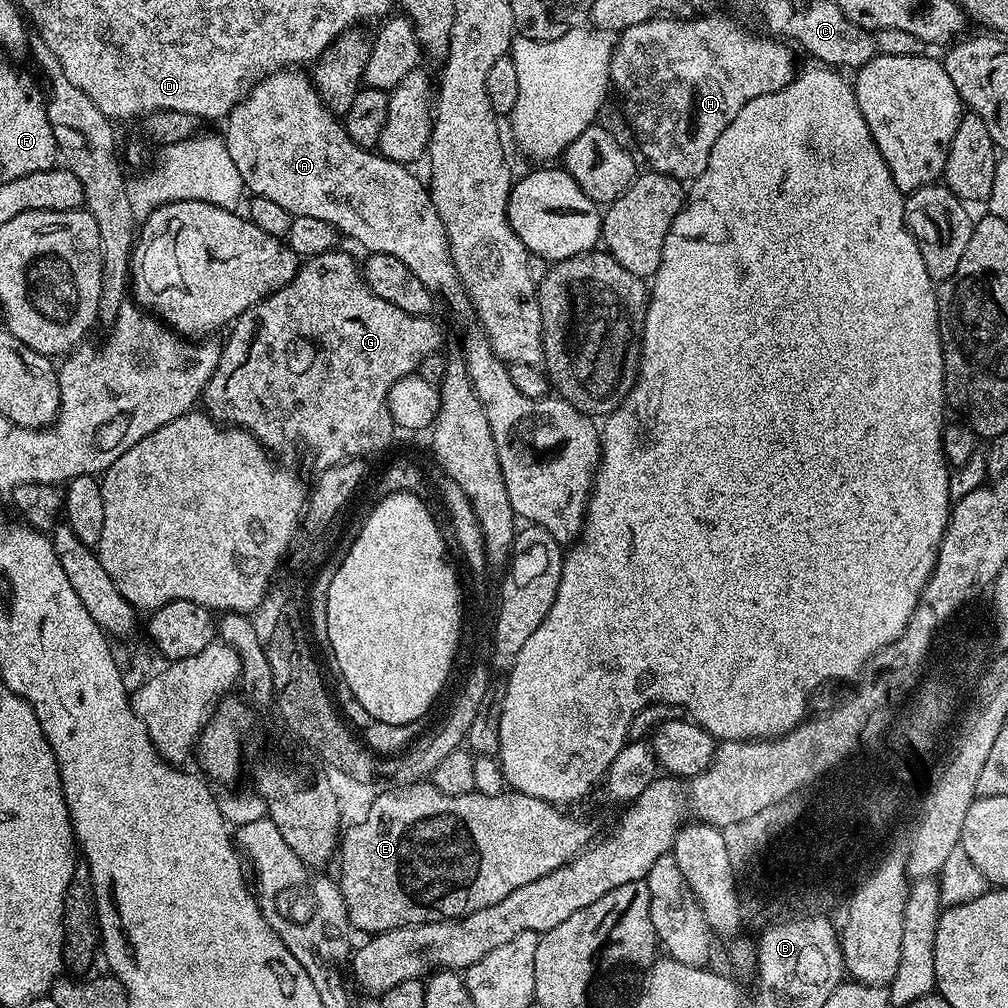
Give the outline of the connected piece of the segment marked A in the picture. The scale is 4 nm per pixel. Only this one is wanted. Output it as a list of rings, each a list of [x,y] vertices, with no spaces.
[[[273,70],[267,76],[256,81],[247,96],[232,107],[231,112],[226,117],[226,123],[222,129],[224,145],[226,150],[230,150],[230,158],[234,158],[234,166],[238,166],[238,174],[242,174],[242,182],[245,189],[252,196],[270,198],[278,206],[283,206],[291,216],[305,216],[306,218],[322,218],[322,222],[330,222],[336,228],[341,237],[349,236],[356,244],[361,244],[365,248],[365,253],[390,254],[393,258],[398,258],[398,262],[406,262],[414,274],[425,284],[437,297],[444,296],[444,300],[456,312],[468,312],[470,301],[464,289],[464,283],[460,280],[460,274],[452,261],[452,252],[448,248],[448,235],[442,226],[442,218],[438,218],[438,210],[432,201],[432,194],[427,183],[424,184],[412,173],[411,167],[399,164],[393,160],[387,160],[380,155],[379,151],[369,150],[358,146],[348,136],[348,130],[343,123],[335,116],[331,110],[322,102],[322,98],[316,92],[316,86],[312,83],[311,75],[304,70]]]

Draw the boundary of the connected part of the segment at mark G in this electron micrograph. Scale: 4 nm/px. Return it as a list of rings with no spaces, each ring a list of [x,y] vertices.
[[[333,250],[326,254],[307,257],[289,284],[282,286],[282,290],[270,294],[252,308],[247,308],[234,321],[227,333],[227,335],[229,334],[228,341],[223,341],[218,366],[210,378],[210,382],[204,387],[202,397],[202,404],[205,404],[203,407],[213,420],[225,426],[235,425],[237,428],[245,428],[249,434],[259,438],[261,444],[269,450],[288,448],[291,444],[296,443],[305,444],[312,451],[312,460],[320,470],[333,468],[336,464],[358,458],[358,450],[360,450],[360,384],[389,384],[390,387],[393,387],[394,382],[413,375],[427,355],[437,355],[441,351],[439,348],[444,344],[444,332],[435,324],[432,316],[406,314],[406,310],[398,310],[398,306],[386,302],[386,298],[378,298],[378,294],[369,290],[358,260],[356,264],[355,258],[350,253],[340,251]]]

